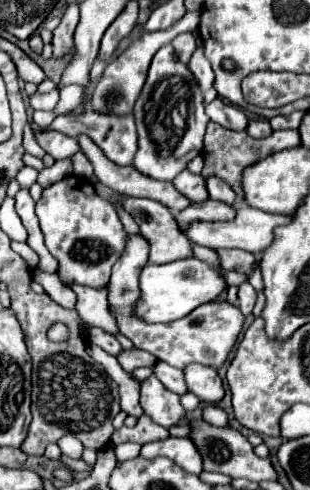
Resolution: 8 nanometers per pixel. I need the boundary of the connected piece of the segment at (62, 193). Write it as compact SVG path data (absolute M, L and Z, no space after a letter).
M67 176L43 190L37 202L39 226L45 236L45 246L59 262L59 278L63 284L105 286L111 276L111 266L123 250L123 224L115 208L103 200L93 184L81 176Z

